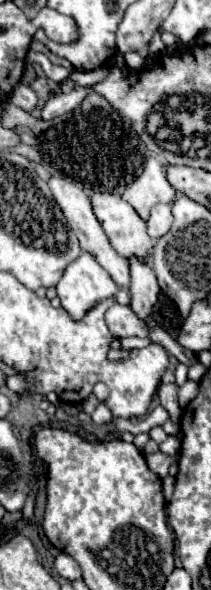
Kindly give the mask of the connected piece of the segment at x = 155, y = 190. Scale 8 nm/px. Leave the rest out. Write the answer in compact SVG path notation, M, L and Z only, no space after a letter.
M148 158L144 172L124 190L122 198L136 210L142 220L148 220L150 208L158 202L172 202L176 190L168 184L164 164L158 158Z

